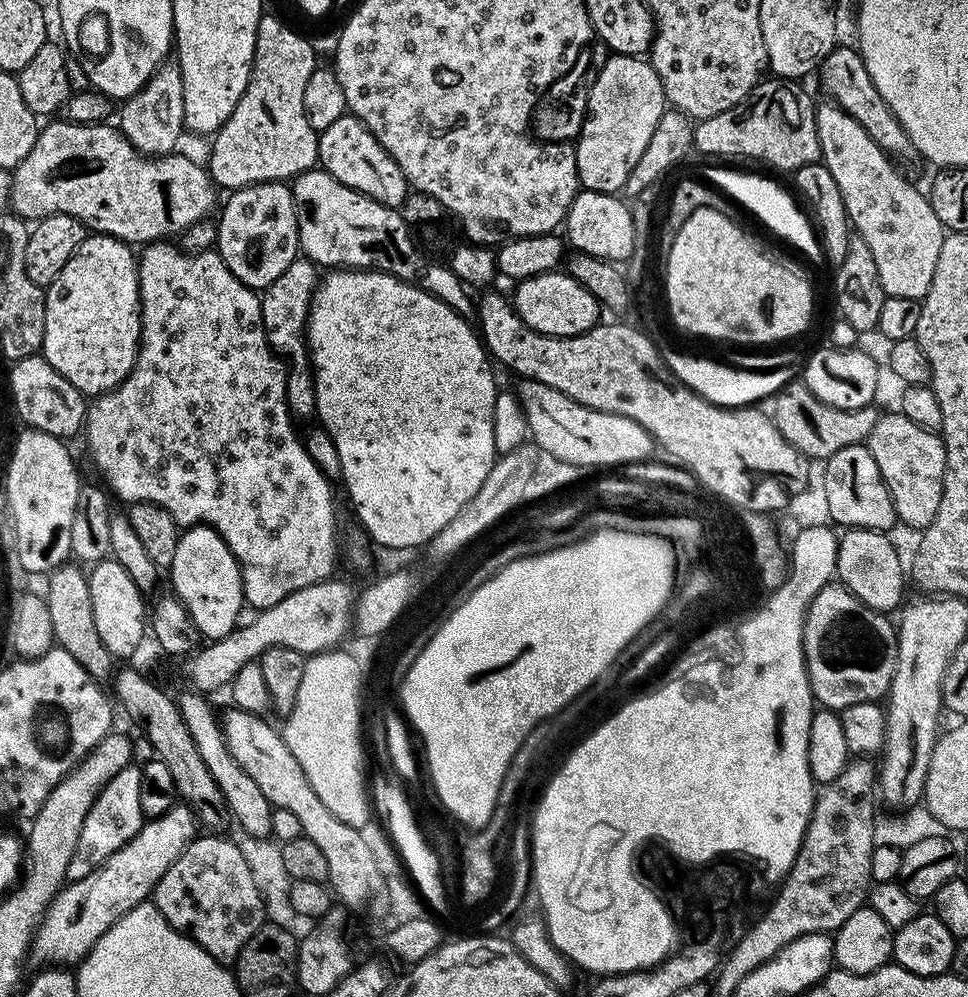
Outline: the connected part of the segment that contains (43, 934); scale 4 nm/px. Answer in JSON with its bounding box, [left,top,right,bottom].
[31,802,198,966]

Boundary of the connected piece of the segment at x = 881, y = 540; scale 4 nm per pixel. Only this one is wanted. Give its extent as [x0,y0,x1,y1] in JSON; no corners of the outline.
[836,528,906,614]

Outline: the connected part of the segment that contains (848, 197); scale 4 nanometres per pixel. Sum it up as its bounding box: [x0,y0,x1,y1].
[816,102,946,300]

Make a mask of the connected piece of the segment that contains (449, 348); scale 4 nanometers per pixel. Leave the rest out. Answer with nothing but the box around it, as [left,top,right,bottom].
[308,268,498,548]

